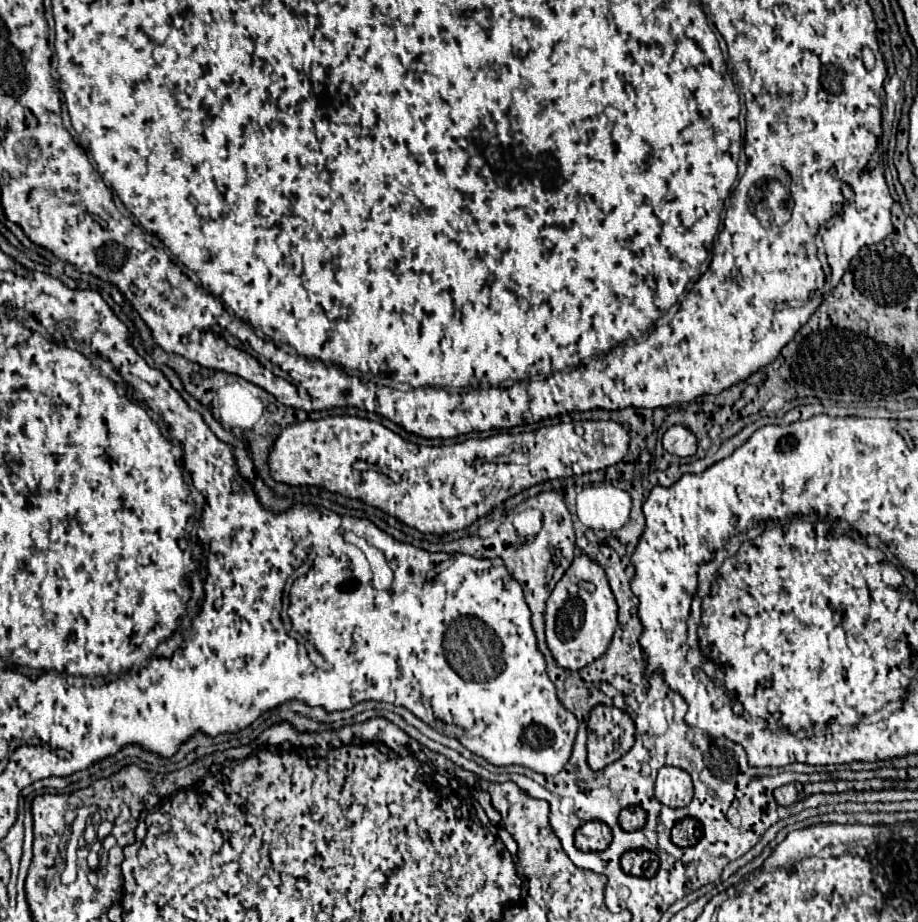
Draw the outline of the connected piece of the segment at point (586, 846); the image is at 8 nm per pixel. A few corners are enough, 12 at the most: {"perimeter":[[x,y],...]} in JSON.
{"perimeter":[[585,822],[575,832],[575,846],[601,852],[611,844],[605,822]]}

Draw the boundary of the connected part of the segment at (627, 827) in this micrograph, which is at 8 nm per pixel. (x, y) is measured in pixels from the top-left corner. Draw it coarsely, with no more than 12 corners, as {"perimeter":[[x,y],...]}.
{"perimeter":[[641,806],[623,808],[619,824],[625,832],[645,826]]}

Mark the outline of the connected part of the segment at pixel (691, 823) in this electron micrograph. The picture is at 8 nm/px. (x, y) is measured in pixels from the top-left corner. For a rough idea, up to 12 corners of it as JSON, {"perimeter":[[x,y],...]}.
{"perimeter":[[679,820],[671,830],[673,844],[687,848],[697,844],[699,822]]}

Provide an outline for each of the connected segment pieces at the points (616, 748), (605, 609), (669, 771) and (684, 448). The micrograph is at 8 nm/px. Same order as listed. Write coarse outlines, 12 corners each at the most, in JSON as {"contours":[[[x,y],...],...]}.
{"contours":[[[595,706],[587,724],[587,760],[603,770],[635,738],[629,714]],[[577,556],[547,600],[545,636],[565,670],[607,652],[617,604]],[[663,766],[655,798],[683,808],[693,798],[691,776]],[[671,426],[663,448],[675,456],[693,456],[695,434],[685,426]]]}

